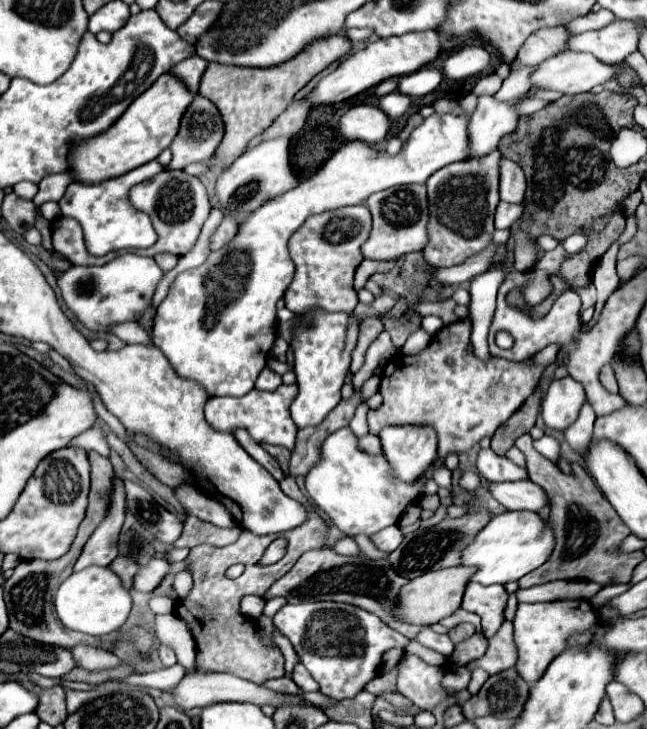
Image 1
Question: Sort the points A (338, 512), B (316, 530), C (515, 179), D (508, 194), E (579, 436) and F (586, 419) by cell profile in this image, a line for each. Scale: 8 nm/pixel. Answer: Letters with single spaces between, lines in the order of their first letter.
A
B
C D
E F

